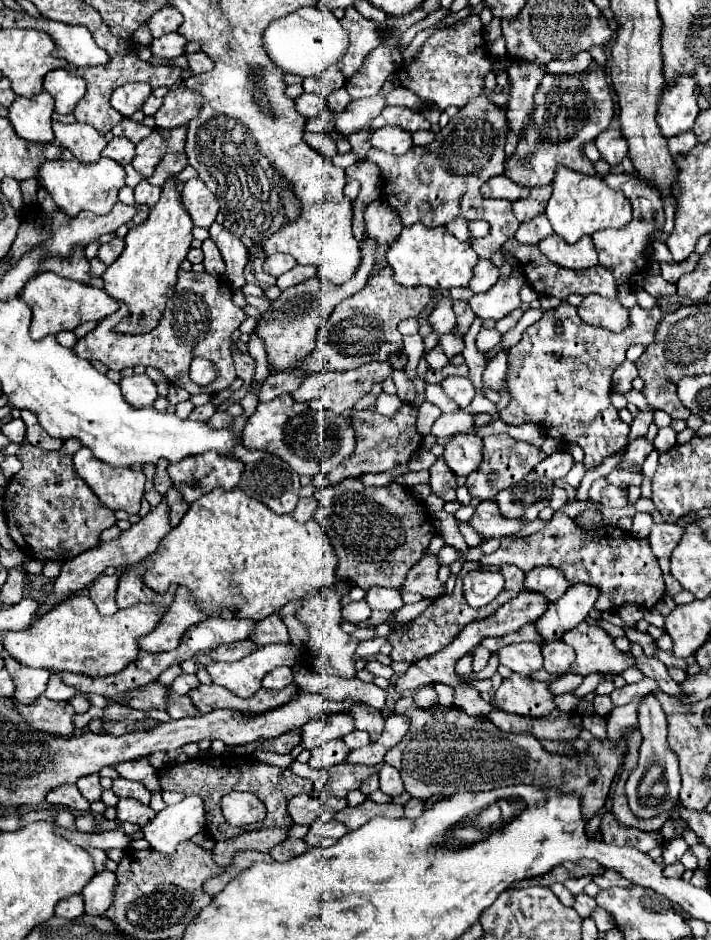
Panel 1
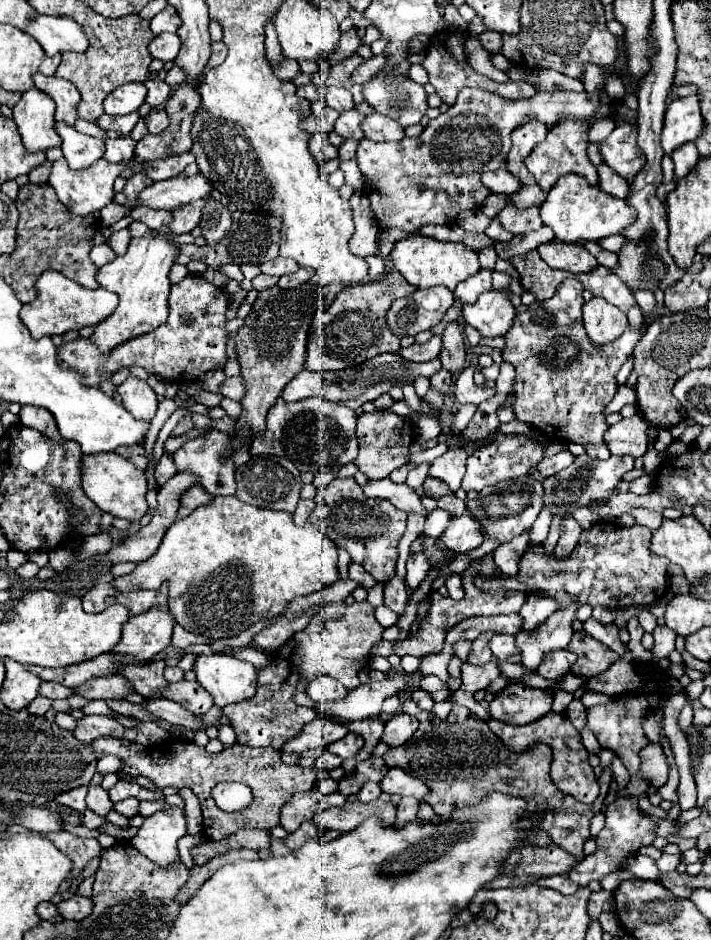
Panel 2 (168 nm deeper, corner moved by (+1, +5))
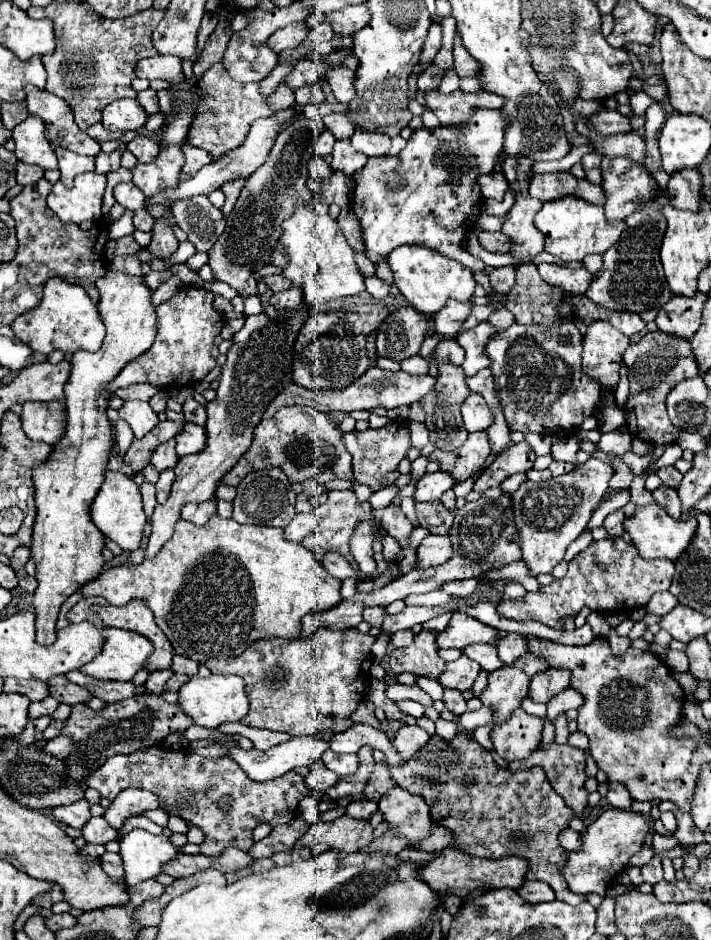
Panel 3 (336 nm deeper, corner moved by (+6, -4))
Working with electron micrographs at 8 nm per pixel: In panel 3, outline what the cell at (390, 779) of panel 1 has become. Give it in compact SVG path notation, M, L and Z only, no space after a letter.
M395 785L379 799L379 811L383 819L397 827L409 841L419 841L429 835L433 821L429 817L429 805L421 795L413 795L407 789Z

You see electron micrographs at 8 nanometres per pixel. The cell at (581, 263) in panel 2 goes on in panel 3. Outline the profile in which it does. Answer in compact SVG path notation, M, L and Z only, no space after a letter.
M549 263L539 265L539 275L547 283L559 285L567 293L585 293L589 289L589 285L591 285L591 279L593 279L593 275L585 267L581 267L577 271L571 271L567 267L549 265Z

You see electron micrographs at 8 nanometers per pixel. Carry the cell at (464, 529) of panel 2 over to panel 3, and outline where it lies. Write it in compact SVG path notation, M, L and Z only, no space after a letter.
M427 535L417 547L417 567L435 567L453 557L449 535Z

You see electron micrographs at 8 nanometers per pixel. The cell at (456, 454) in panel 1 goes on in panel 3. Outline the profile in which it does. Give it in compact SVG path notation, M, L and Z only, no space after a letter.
M437 471L437 473L427 473L417 481L415 489L415 501L433 501L439 499L445 491L449 491L455 485L453 475L447 471Z

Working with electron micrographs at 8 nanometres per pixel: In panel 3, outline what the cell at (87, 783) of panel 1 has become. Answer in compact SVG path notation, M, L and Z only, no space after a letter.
M91 817L85 825L83 825L83 837L89 843L101 843L105 845L107 841L117 839L117 831L103 819L103 817Z

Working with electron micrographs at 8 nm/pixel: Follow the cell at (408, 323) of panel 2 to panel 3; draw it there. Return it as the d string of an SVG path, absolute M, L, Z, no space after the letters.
M411 305L399 307L389 313L389 317L381 323L375 345L379 357L389 357L395 361L403 361L411 355L417 355L421 343L425 341L431 319L425 313L417 313Z

